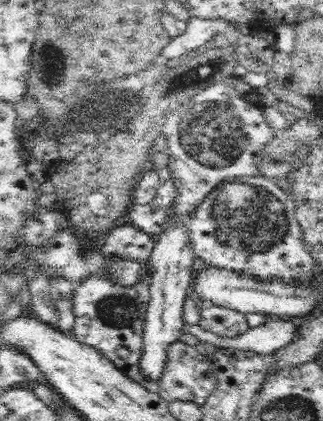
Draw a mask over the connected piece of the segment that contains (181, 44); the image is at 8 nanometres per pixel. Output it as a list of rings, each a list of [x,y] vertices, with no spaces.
[[[191,16],[186,22],[184,32],[174,39],[171,38],[170,42],[160,50],[158,60],[163,62],[170,59],[178,60],[182,54],[192,54],[202,50],[204,43],[208,42],[208,40],[212,40],[212,36],[214,36],[214,34],[222,33],[224,36],[228,36],[228,38],[233,39],[239,32],[244,31],[239,31],[239,29],[234,26],[234,23],[231,23],[230,21],[226,21],[224,19],[201,19]]]

